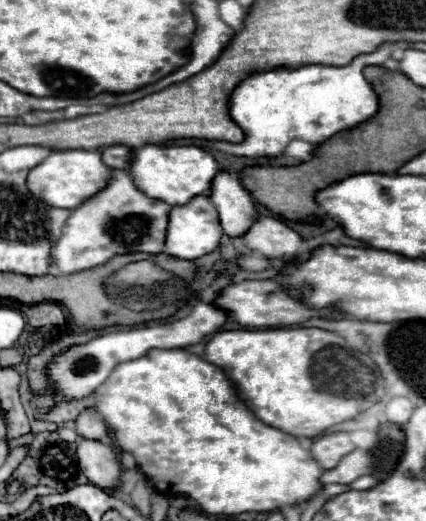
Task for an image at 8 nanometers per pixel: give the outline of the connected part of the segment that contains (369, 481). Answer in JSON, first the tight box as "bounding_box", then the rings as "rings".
{"bounding_box":[348,476,378,492],"rings":[[[360,476],[358,480],[354,480],[348,488],[350,490],[358,490],[358,492],[362,492],[362,490],[370,490],[370,488],[374,488],[378,484],[378,480],[374,478],[374,476]]]}

